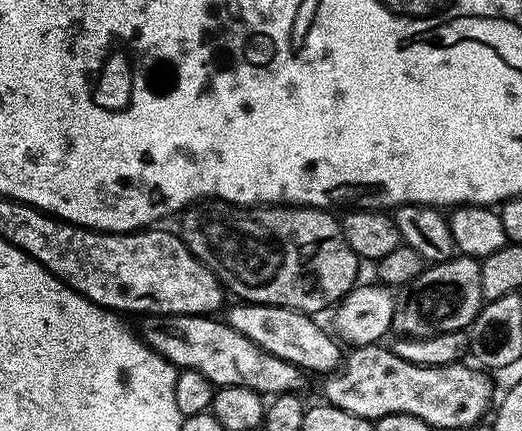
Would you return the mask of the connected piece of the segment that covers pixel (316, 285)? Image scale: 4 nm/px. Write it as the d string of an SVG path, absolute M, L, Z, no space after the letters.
M206 200L197 203L195 206L184 209L179 217L180 228L178 227L178 235L183 240L184 245L192 251L194 258L198 258L203 264L209 268L211 272L220 279L221 284L229 293L232 292L241 301L250 304L269 304L270 306L278 306L279 308L293 308L299 312L307 312L309 314L317 314L323 308L331 309L344 299L344 295L357 287L358 279L356 275L360 272L362 261L360 257L354 254L354 250L350 250L350 246L344 237L344 230L339 219L332 217L331 211L322 208L301 208L299 206L289 206L287 204L270 204L267 206L241 206L239 204L228 204L224 200Z

